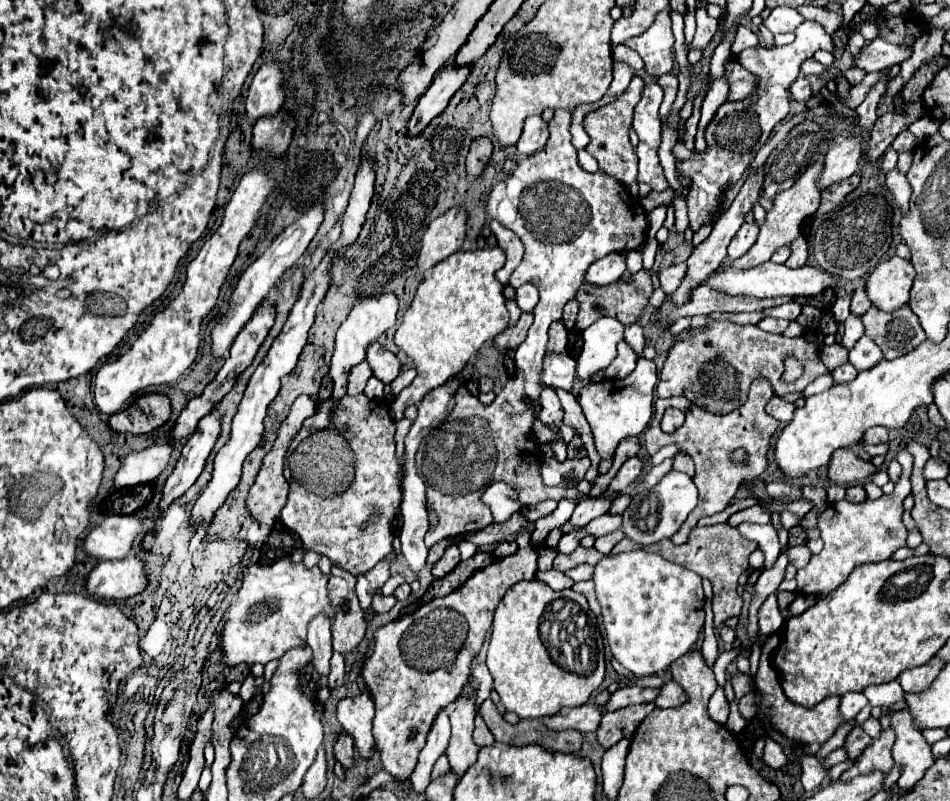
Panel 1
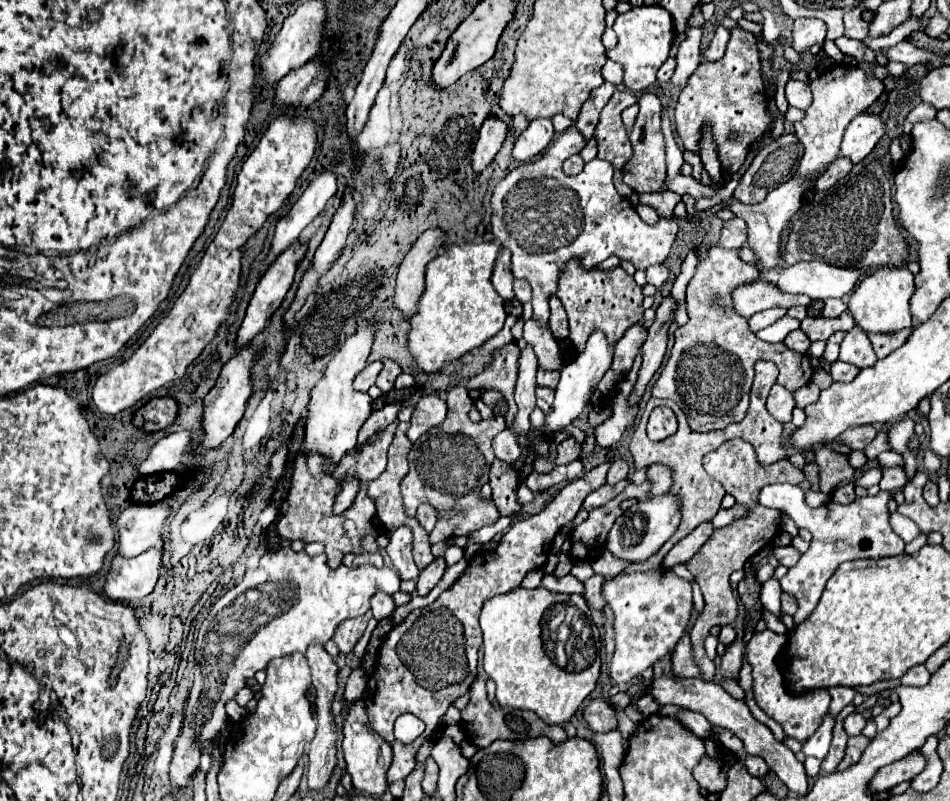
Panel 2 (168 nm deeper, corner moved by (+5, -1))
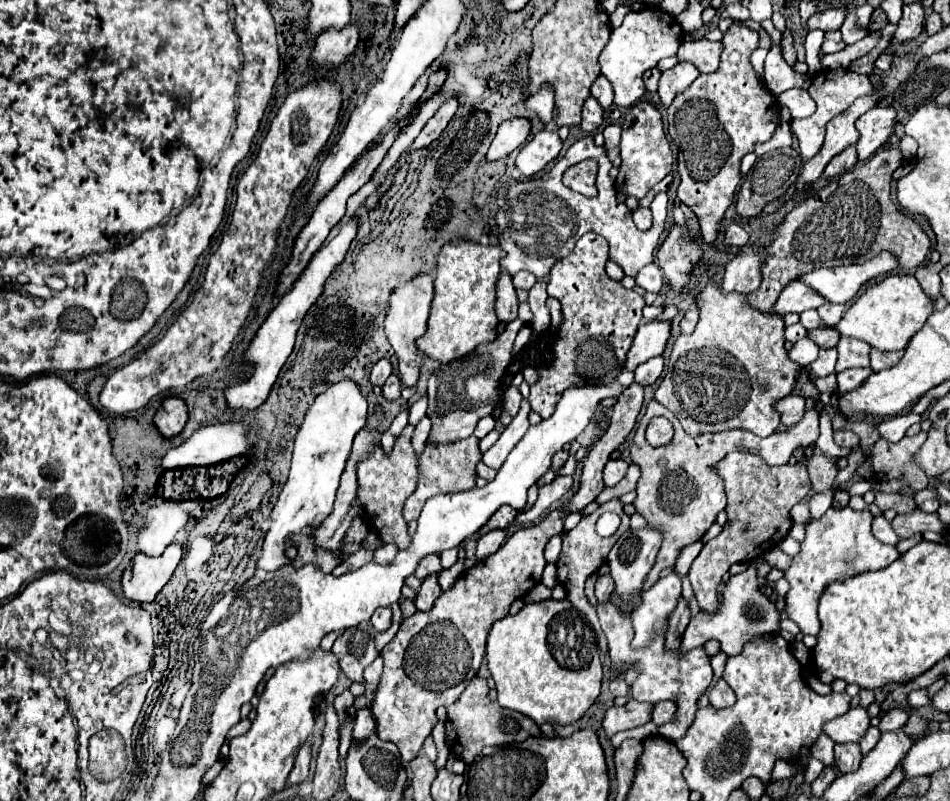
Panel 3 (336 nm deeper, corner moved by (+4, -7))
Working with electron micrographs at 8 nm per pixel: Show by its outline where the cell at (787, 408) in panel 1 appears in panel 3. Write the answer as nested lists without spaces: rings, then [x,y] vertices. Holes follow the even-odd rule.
[[[789,395],[781,401],[777,401],[777,411],[781,413],[783,425],[787,425],[787,427],[795,425],[805,415],[805,399],[797,397],[797,395]]]

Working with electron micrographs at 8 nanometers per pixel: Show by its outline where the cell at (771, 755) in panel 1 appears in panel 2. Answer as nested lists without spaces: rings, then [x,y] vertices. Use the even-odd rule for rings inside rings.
[[[748,755],[748,757],[744,759],[744,765],[746,765],[746,769],[748,769],[752,775],[756,775],[756,777],[760,777],[760,779],[768,773],[766,761],[764,761],[762,757],[756,757],[756,755]]]

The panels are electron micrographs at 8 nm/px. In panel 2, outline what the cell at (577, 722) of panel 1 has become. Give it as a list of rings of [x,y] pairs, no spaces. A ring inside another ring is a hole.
[[[592,699],[586,705],[582,717],[592,731],[608,733],[608,731],[616,729],[616,713],[606,699]]]

